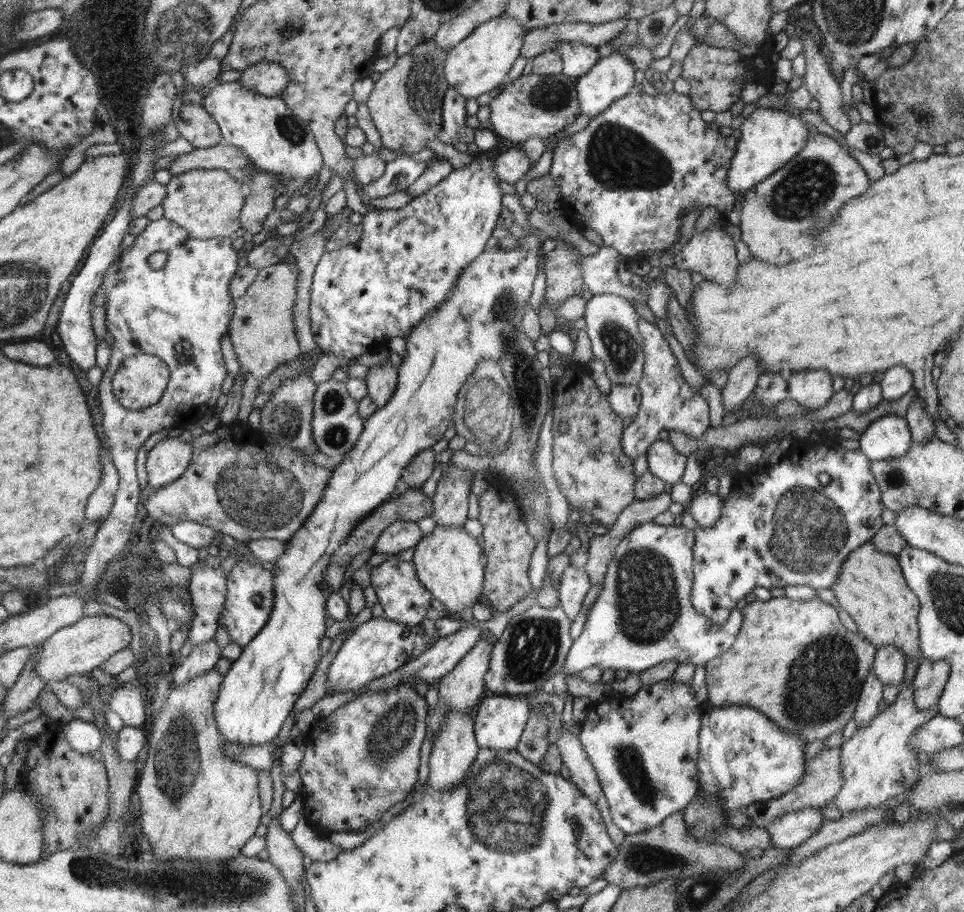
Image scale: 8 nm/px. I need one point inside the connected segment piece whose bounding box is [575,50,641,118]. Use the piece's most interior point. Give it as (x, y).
(611, 78)

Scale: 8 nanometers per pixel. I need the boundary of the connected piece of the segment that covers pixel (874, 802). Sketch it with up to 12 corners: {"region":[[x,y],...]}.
{"region":[[913,685],[841,749],[842,814],[880,807],[917,782]]}

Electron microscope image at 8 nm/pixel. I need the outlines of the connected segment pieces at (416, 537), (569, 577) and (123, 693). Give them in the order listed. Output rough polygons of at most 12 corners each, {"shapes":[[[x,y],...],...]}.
{"shapes":[[[398,520],[373,544],[376,554],[398,555],[422,538],[416,522]],[[564,570],[559,605],[571,621],[590,586],[584,570]],[[132,682],[111,690],[106,707],[125,726],[146,720],[144,688]]]}

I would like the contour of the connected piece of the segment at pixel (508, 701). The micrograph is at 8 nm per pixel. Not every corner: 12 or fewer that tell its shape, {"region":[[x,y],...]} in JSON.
{"region":[[484,696],[473,729],[479,748],[516,750],[525,697]]}

